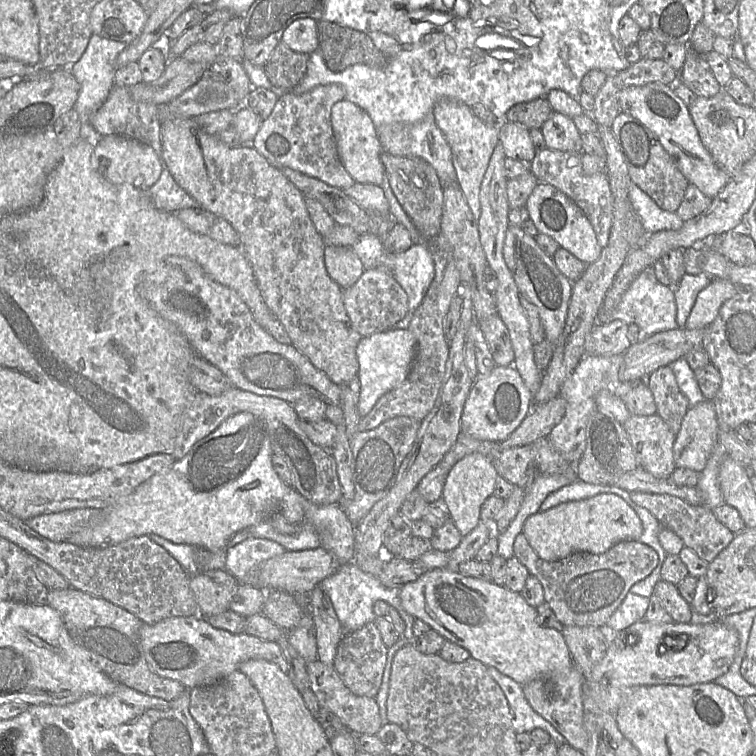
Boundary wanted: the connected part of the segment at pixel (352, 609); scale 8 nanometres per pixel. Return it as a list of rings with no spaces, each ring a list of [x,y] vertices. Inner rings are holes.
[[[353,563],[340,566],[332,576],[322,580],[318,586],[331,600],[344,630],[344,635],[360,629],[365,624],[374,622],[377,619],[373,611],[373,605],[376,601],[382,600],[393,607],[395,606],[394,594],[391,594],[391,588],[385,587],[378,578],[363,572]]]

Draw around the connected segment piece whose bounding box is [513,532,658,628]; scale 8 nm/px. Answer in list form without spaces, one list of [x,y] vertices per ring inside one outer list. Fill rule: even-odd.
[[[521,532],[515,538],[513,551],[514,557],[528,569],[530,575],[540,581],[545,603],[563,626],[603,628],[631,587],[649,576],[658,565],[657,553],[634,540],[621,541],[603,554],[575,552],[549,562],[537,555]]]

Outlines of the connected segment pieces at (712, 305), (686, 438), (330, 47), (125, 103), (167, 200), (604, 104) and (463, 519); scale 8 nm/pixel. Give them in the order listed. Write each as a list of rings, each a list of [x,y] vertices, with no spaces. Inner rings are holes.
[[[713,278],[709,285],[699,292],[685,327],[690,330],[706,329],[716,319],[721,306],[738,292],[739,289],[730,281]]]
[[[704,400],[688,409],[673,446],[676,467],[701,472],[719,443],[719,422],[712,401]]]
[[[322,20],[318,21],[318,32],[318,49],[333,72],[356,63],[376,69],[390,64],[391,55],[383,53],[364,32]]]
[[[114,85],[100,109],[92,116],[91,124],[101,136],[122,135],[150,146],[162,158],[160,107],[136,101],[132,98],[129,87]]]
[[[163,167],[159,180],[149,189],[155,207],[164,212],[175,213],[184,208],[200,208],[198,203],[174,180]]]
[[[608,72],[604,85],[595,95],[595,108],[592,112],[592,117],[598,126],[609,129],[611,129],[616,116],[622,112],[618,102],[620,90],[614,84],[614,74]]]
[[[480,453],[466,455],[449,472],[442,498],[450,519],[462,537],[469,534],[479,524],[481,507],[490,496],[494,495],[498,477],[493,463]]]

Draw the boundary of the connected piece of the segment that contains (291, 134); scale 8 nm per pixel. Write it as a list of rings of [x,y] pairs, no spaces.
[[[339,84],[319,85],[300,95],[292,92],[285,93],[277,99],[270,116],[263,121],[252,146],[277,168],[288,167],[341,189],[351,187],[355,180],[339,158],[331,122],[332,106],[344,98],[345,90]]]

